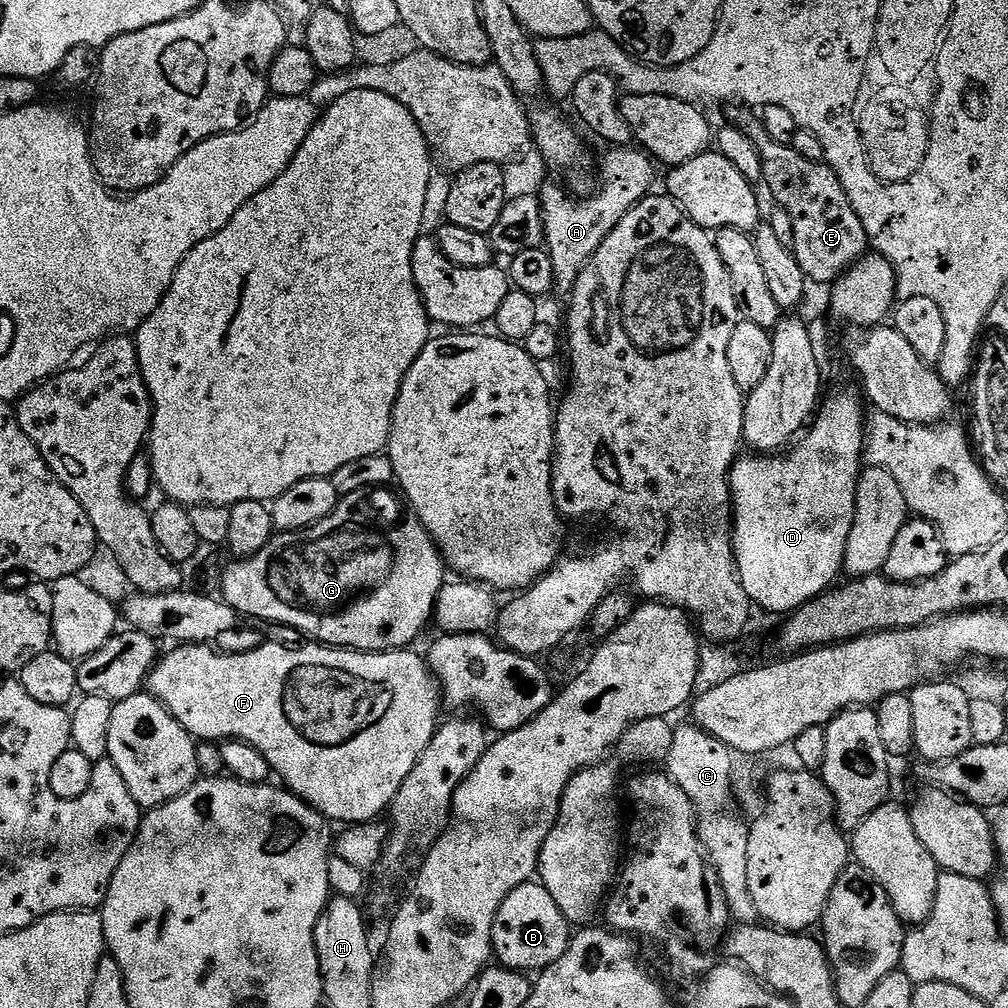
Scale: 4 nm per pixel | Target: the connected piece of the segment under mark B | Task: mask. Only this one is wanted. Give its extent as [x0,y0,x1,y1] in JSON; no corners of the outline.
[492,882,569,974]

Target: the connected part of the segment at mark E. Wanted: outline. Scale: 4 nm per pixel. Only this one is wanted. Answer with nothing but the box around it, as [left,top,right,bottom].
[734,110,870,286]

